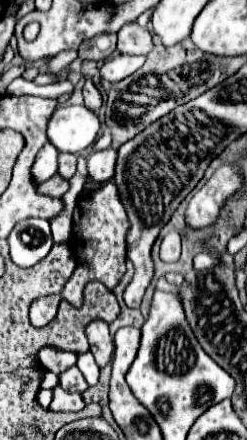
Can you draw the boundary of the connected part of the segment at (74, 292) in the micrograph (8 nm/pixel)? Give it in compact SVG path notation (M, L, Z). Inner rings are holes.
M107 181L101 183L91 195L83 195L77 201L75 213L77 221L77 267L69 277L61 297L71 301L75 307L81 307L81 293L89 281L101 281L113 289L125 275L125 235L127 235L127 213L117 199L117 187Z

